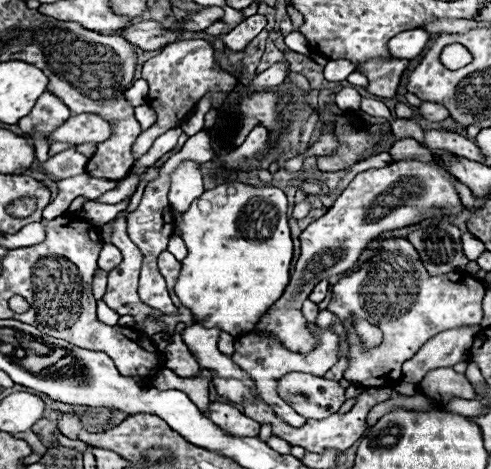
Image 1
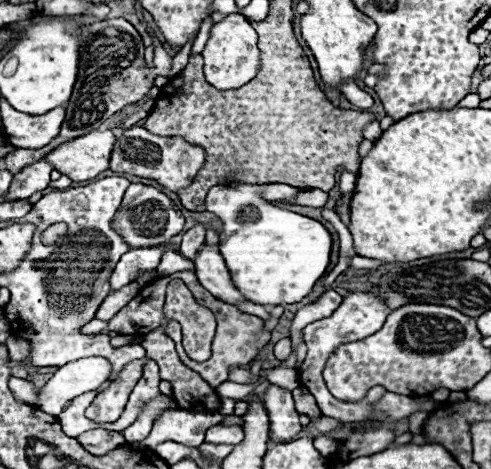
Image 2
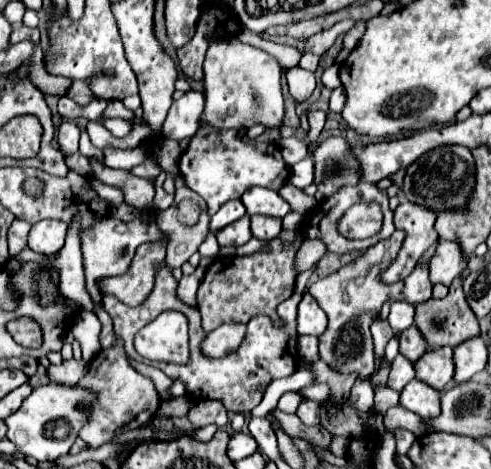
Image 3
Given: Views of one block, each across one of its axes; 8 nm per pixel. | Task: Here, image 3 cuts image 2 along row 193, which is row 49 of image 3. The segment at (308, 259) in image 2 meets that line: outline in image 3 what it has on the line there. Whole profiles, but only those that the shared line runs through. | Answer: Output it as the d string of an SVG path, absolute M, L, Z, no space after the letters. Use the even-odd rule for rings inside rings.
M238 38L214 40L208 48L204 62L204 90L206 90L206 108L202 120L212 122L216 128L250 128L256 122L268 124L268 128L276 128L282 124L284 116L284 100L280 92L282 66L270 54L260 48L242 44Z

